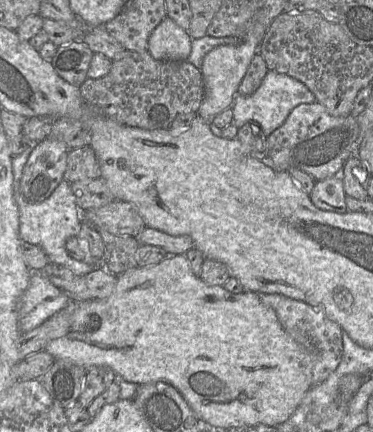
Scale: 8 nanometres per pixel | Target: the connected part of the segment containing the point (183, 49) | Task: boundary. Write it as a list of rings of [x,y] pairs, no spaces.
[[[166,16],[148,39],[148,52],[156,60],[185,61],[190,52],[192,38],[170,17]]]

